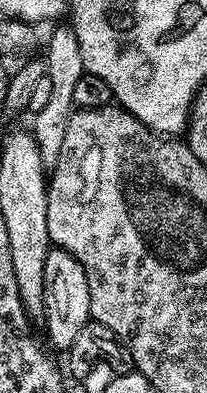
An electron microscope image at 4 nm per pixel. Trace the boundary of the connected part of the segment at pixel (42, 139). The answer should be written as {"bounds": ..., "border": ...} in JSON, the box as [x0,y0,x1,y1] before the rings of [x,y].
{"bounds":[32,24,86,167],"border":[[[69,24],[51,31],[50,42],[46,45],[46,53],[44,52],[44,60],[46,63],[46,77],[52,79],[52,92],[48,98],[48,104],[41,111],[33,114],[34,126],[32,126],[32,132],[43,165],[53,167],[58,161],[60,147],[64,147],[64,131],[68,131],[68,119],[76,109],[72,99],[72,90],[76,88],[77,81],[86,72],[84,59],[80,55],[80,43]]]}

